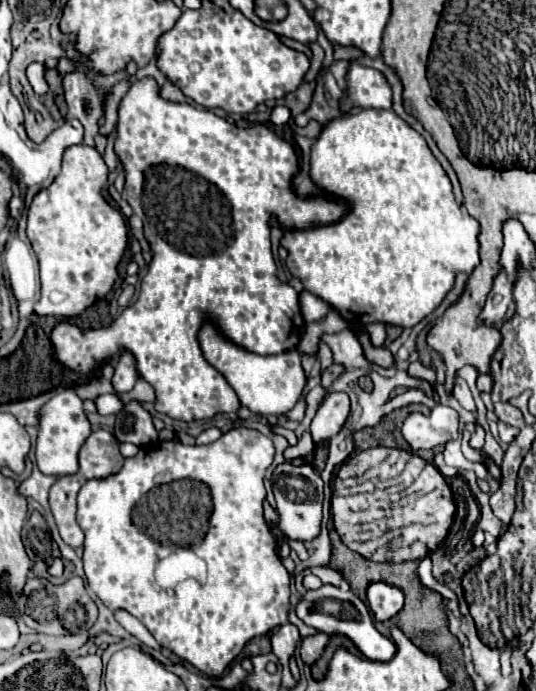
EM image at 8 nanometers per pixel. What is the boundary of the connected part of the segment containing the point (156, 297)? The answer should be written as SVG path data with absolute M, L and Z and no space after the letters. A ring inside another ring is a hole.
M142 78L130 86L120 102L116 126L118 138L114 150L126 172L122 198L144 222L144 236L154 256L148 274L142 278L138 300L110 328L120 346L134 354L138 374L154 386L154 408L158 412L184 422L234 412L240 400L222 374L204 358L198 342L200 328L212 324L226 340L260 356L296 348L304 332L304 320L298 306L298 292L282 284L276 276L270 216L276 216L282 228L304 230L338 222L346 214L346 204L328 194L300 198L292 190L292 178L298 172L296 150L270 128L262 124L238 128L206 108L166 102L158 96L158 86L152 78Z

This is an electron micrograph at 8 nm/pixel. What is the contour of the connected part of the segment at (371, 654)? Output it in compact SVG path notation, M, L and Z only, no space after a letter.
M324 584L318 590L308 590L304 594L302 602L296 606L296 614L304 624L316 628L318 632L348 636L356 644L356 648L370 660L390 660L394 656L394 652L396 652L394 642L384 638L374 628L368 606L354 594L354 590L344 592L344 590L340 590L340 588L332 586L332 584Z

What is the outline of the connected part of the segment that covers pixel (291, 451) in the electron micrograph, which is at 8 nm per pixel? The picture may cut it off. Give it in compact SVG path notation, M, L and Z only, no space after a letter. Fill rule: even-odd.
M304 432L304 434L302 434L302 438L298 440L298 444L296 444L296 446L288 446L288 448L284 450L284 458L286 458L286 460L304 458L304 456L312 454L312 450L314 450L312 436L310 436L308 432Z

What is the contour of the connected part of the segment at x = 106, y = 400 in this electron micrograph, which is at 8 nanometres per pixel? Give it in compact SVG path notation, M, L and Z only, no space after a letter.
M106 394L106 396L98 398L96 408L98 408L98 414L104 414L104 416L106 414L116 414L122 408L122 402L114 394Z

